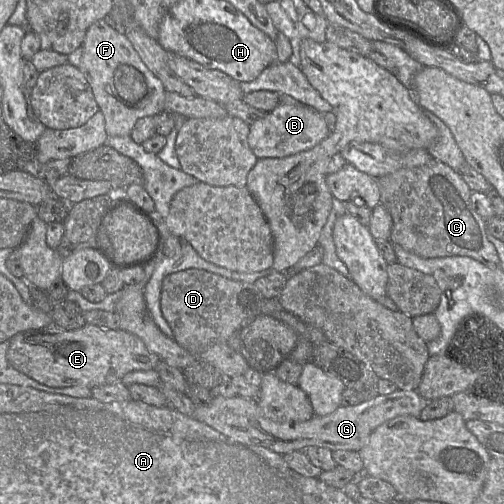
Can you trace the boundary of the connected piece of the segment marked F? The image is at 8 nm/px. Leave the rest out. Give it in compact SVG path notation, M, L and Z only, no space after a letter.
M104 19L98 20L88 28L82 47L84 51L78 69L87 79L99 110L104 115L105 131L108 136L130 136L139 119L154 117L165 111L166 90L162 82L143 63L121 30L111 27Z

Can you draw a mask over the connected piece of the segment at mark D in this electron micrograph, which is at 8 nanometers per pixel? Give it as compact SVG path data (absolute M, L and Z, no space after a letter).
M187 269L166 276L160 307L173 331L173 339L193 355L216 343L227 344L237 331L244 331L259 314L264 296L254 284L230 280L202 269Z

